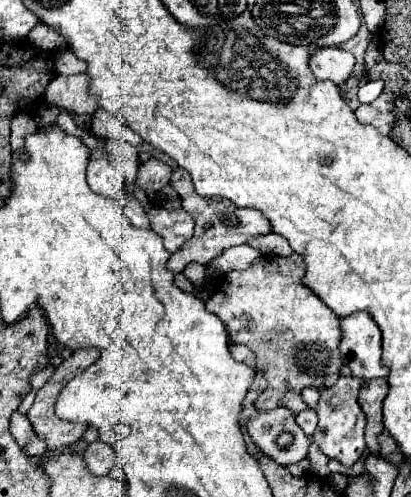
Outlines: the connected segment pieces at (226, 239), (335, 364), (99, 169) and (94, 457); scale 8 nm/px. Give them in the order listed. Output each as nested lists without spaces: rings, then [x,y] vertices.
[[[181,166],[173,168],[169,186],[179,194],[183,208],[195,220],[195,236],[177,254],[173,254],[169,258],[169,262],[167,262],[167,270],[173,272],[173,274],[183,272],[183,268],[189,262],[199,262],[199,264],[205,266],[215,256],[219,256],[223,250],[227,250],[231,246],[237,246],[237,244],[247,244],[253,236],[271,232],[269,220],[257,210],[241,210],[241,208],[233,206],[229,200],[225,200],[225,198],[199,198],[199,194],[195,192],[190,174],[187,174]]]
[[[299,254],[283,256],[261,256],[247,270],[229,270],[219,278],[217,290],[203,300],[205,308],[221,318],[233,344],[243,344],[255,354],[255,368],[267,380],[267,388],[259,394],[255,408],[273,410],[279,406],[279,398],[285,392],[301,392],[305,386],[315,384],[317,378],[327,374],[337,374],[341,368],[339,360],[339,318],[333,310],[323,304],[323,300],[307,286],[301,284],[301,274],[305,274],[305,264]]]
[[[97,158],[97,160],[91,160],[87,166],[87,182],[93,192],[111,196],[111,198],[119,198],[123,192],[125,178],[119,176],[119,172],[109,160]]]
[[[95,440],[93,444],[87,446],[87,450],[83,454],[83,462],[91,474],[105,476],[109,472],[109,468],[115,464],[113,462],[113,448]]]

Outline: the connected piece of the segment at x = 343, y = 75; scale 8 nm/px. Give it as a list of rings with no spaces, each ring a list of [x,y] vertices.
[[[337,46],[319,48],[309,56],[309,70],[313,72],[315,80],[331,80],[341,86],[353,72],[355,56],[347,50]]]

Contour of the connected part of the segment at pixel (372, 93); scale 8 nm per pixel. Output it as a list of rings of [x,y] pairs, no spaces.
[[[371,80],[371,82],[367,82],[367,84],[363,84],[361,88],[359,88],[359,102],[361,104],[369,104],[369,102],[373,102],[379,94],[383,92],[383,82],[381,80]]]

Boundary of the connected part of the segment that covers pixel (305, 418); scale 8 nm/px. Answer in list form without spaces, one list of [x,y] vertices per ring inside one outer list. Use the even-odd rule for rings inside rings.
[[[303,410],[301,414],[297,414],[297,424],[305,432],[305,436],[311,438],[313,432],[315,432],[315,428],[317,428],[317,414],[313,410]]]

